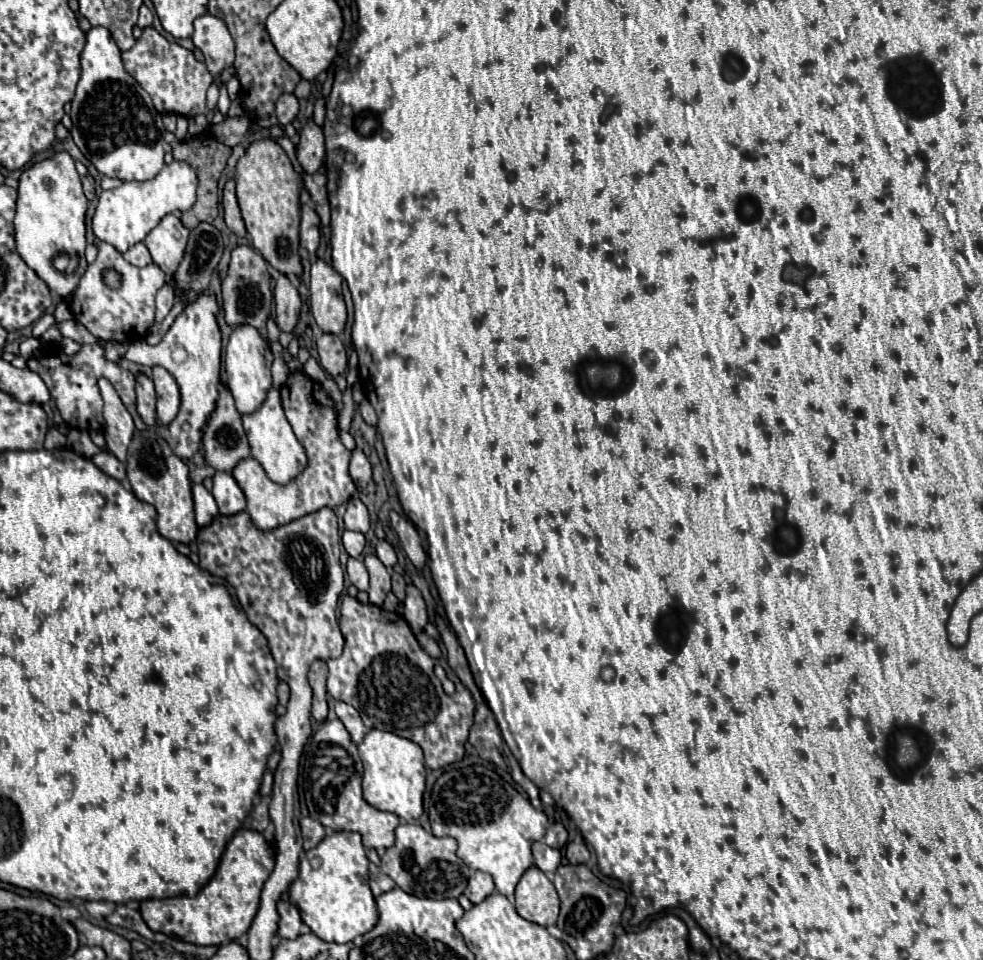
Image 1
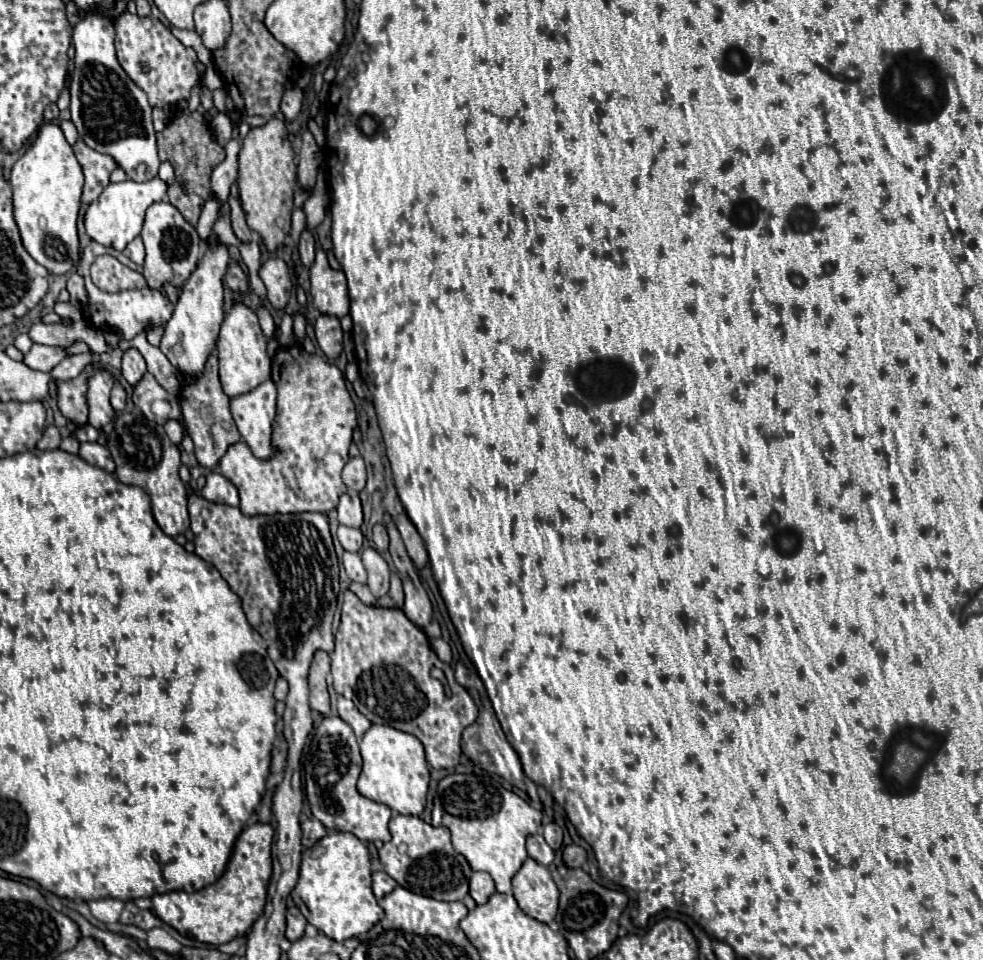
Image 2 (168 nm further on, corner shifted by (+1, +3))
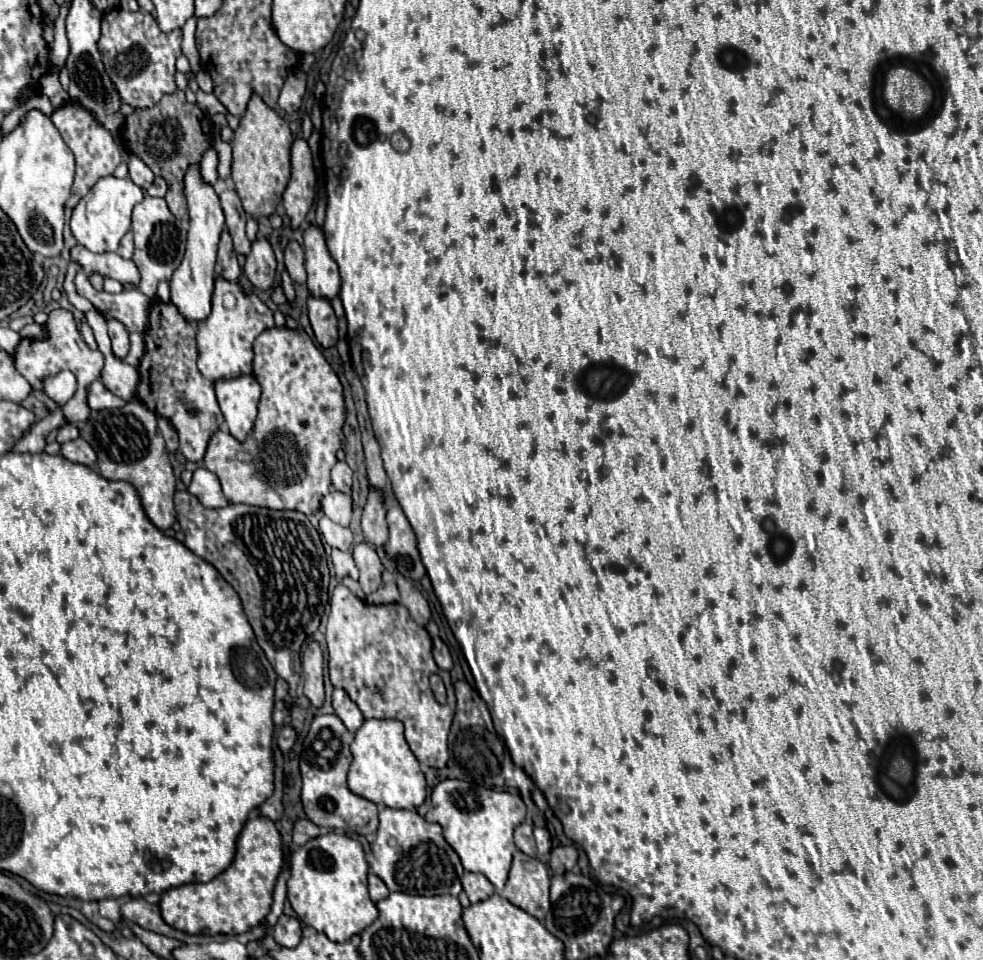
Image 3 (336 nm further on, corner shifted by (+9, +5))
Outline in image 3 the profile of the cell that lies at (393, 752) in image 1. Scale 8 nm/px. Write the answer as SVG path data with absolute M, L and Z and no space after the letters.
M366 720L360 730L354 736L354 742L350 744L352 750L352 764L350 764L350 772L348 772L348 788L378 804L378 806L388 806L388 808L400 808L400 810L410 810L410 808L418 808L424 798L426 798L426 780L424 774L420 770L418 760L414 758L414 754L408 748L408 742L404 738L404 726L398 720Z

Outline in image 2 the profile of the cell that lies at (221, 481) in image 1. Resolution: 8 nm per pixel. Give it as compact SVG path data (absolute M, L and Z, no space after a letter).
M214 470L206 476L206 486L200 490L200 494L206 500L214 500L216 504L238 506L238 502L240 502L236 486L230 480L226 480L220 472L214 472Z

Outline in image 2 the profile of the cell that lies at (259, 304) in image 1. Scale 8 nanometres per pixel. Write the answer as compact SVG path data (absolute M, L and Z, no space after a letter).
M230 262L230 264L228 264L226 286L228 286L232 292L238 292L238 294L244 294L244 292L248 290L248 276L246 276L244 270L240 268L240 264L236 264L236 262Z

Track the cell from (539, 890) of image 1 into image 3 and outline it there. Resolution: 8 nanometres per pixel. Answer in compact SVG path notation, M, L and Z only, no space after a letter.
M516 850L502 896L542 922L546 910L550 910L548 888L550 888L548 868L536 858L530 858Z

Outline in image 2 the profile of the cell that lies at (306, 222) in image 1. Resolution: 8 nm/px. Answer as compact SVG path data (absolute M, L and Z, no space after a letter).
M304 230L300 234L300 240L298 240L298 252L300 252L300 260L302 260L302 266L304 268L310 268L312 262L314 262L314 238L308 230Z

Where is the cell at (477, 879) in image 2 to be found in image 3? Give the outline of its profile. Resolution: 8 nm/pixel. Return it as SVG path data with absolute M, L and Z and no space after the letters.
M466 872L462 876L462 886L472 904L486 900L494 892L494 886L490 884L490 880L484 874L474 874L474 872Z

